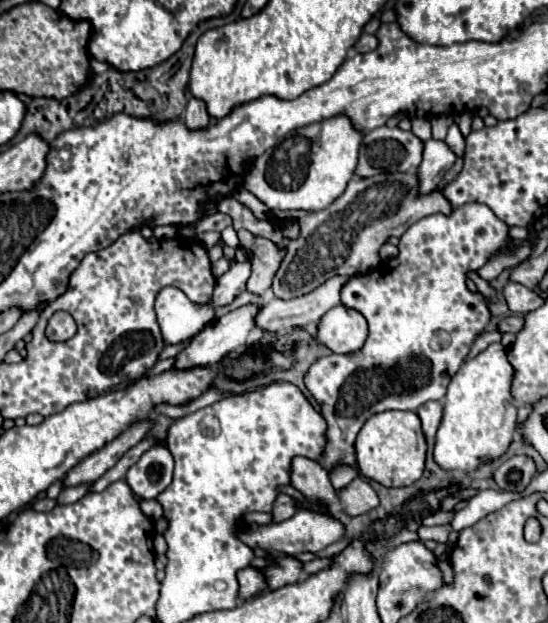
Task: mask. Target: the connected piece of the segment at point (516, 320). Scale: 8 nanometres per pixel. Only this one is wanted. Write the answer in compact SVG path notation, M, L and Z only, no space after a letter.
M512 315L512 317L506 317L506 319L498 325L498 329L500 329L502 333L518 333L518 331L522 331L522 325L524 325L524 317Z

